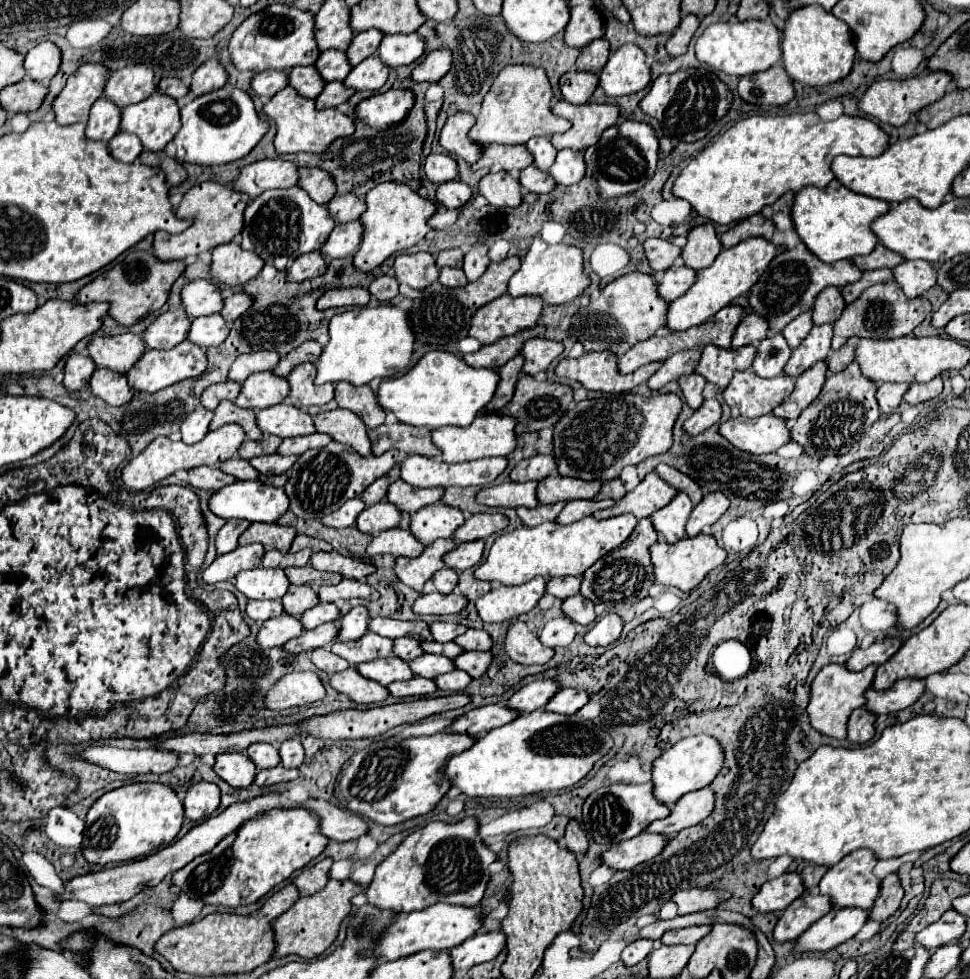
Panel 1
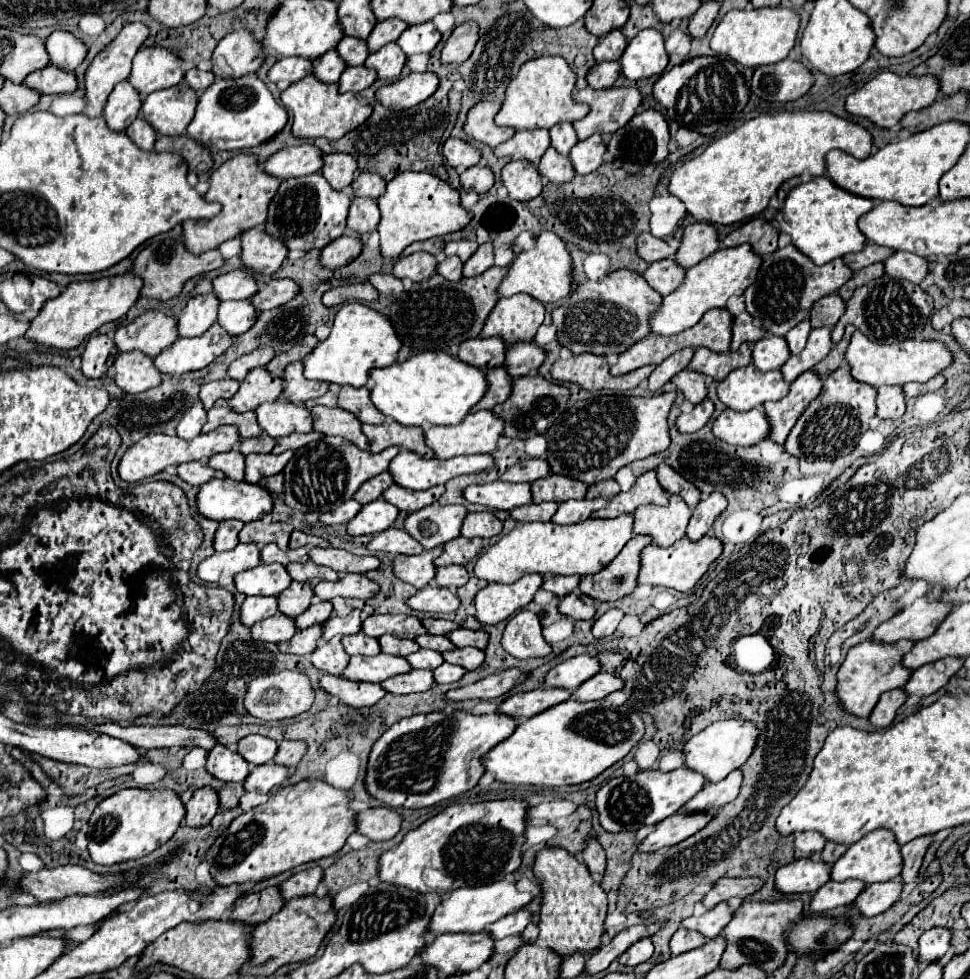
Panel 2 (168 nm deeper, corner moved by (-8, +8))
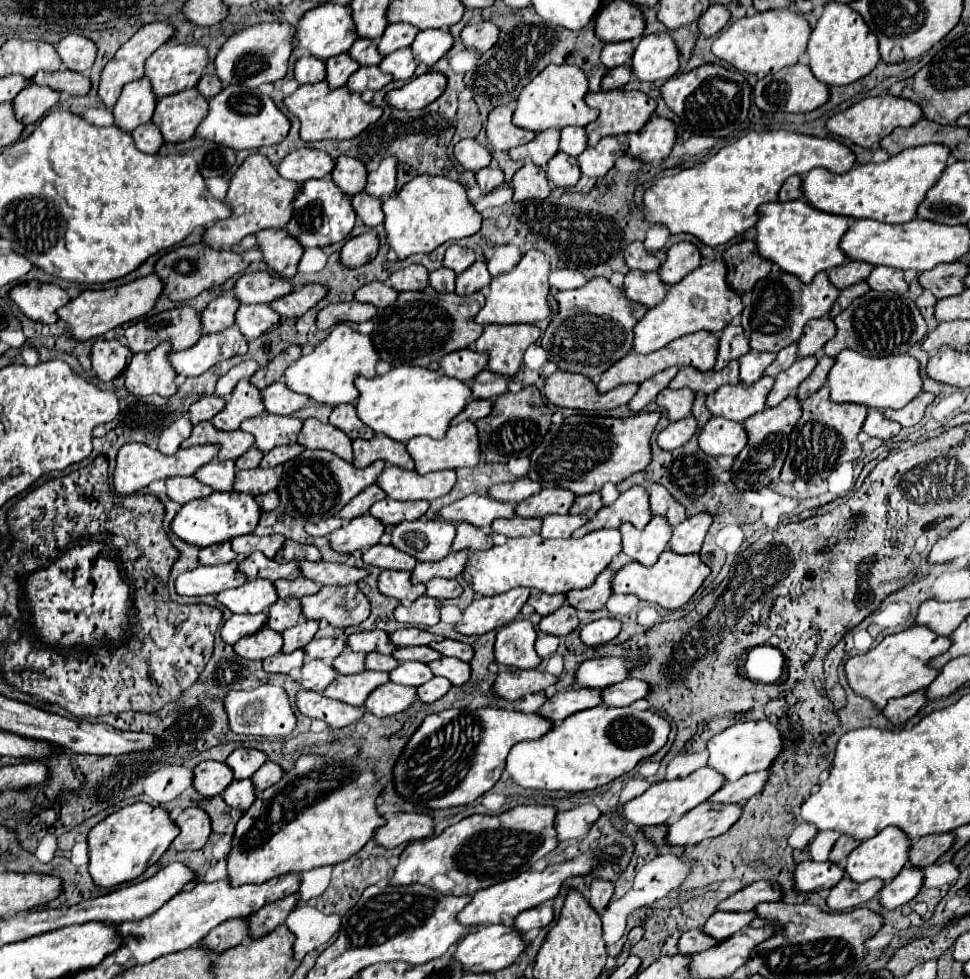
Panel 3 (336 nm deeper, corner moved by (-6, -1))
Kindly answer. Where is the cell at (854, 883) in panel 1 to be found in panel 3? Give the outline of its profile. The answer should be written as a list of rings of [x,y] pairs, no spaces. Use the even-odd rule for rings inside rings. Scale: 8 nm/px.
[[[886,827],[876,837],[862,841],[846,861],[846,875],[864,883],[868,879],[892,881],[908,861],[910,839],[894,827]]]

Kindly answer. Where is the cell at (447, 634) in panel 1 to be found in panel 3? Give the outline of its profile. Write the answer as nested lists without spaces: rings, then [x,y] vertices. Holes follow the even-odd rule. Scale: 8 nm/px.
[[[410,627],[410,629],[402,629],[390,635],[390,641],[396,643],[398,647],[402,645],[430,645],[432,641],[442,641],[442,635],[434,635],[426,629],[418,629],[418,627]]]

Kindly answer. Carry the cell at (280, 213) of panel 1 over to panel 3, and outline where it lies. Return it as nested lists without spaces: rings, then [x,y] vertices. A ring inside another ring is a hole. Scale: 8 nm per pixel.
[[[310,179],[302,183],[302,189],[292,201],[292,219],[284,227],[290,237],[294,237],[304,249],[308,247],[328,247],[340,243],[348,237],[356,221],[356,213],[350,199],[332,183],[332,179]]]

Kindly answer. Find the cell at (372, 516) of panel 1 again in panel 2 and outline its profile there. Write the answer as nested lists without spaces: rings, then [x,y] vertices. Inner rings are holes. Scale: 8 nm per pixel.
[[[384,498],[374,500],[372,504],[362,506],[362,510],[346,524],[346,532],[350,536],[362,536],[362,534],[378,534],[382,530],[388,530],[398,516],[398,508],[388,504]]]

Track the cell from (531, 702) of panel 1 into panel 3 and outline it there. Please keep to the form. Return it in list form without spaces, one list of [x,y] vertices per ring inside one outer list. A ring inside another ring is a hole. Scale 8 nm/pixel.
[[[602,657],[584,661],[574,675],[576,687],[584,689],[604,689],[626,679],[628,669],[634,665],[632,659],[626,657]]]

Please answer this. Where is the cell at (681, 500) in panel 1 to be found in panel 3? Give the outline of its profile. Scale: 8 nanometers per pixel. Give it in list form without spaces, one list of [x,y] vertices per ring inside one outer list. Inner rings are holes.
[[[664,515],[652,517],[652,521],[640,531],[630,523],[624,523],[620,527],[622,541],[624,541],[624,553],[642,565],[654,565],[662,551],[668,547],[674,527],[668,523]]]

